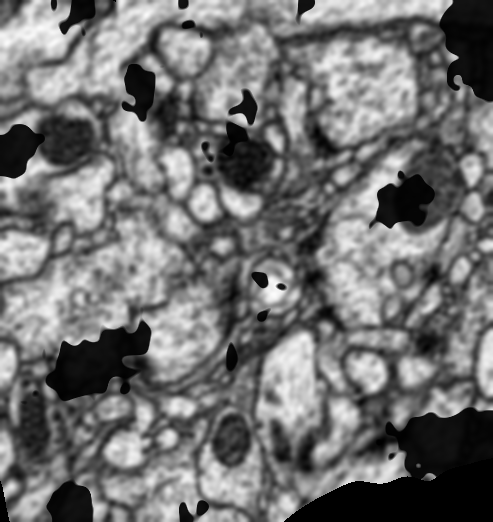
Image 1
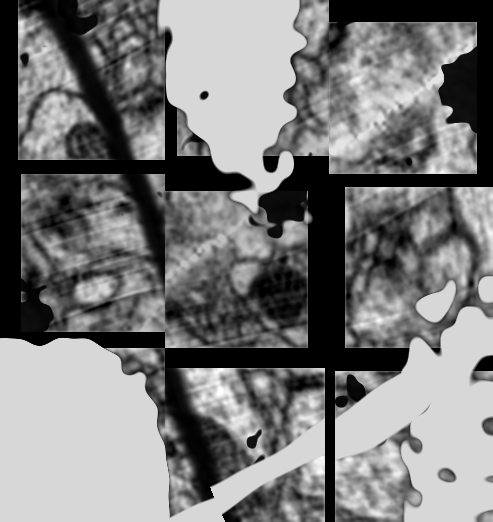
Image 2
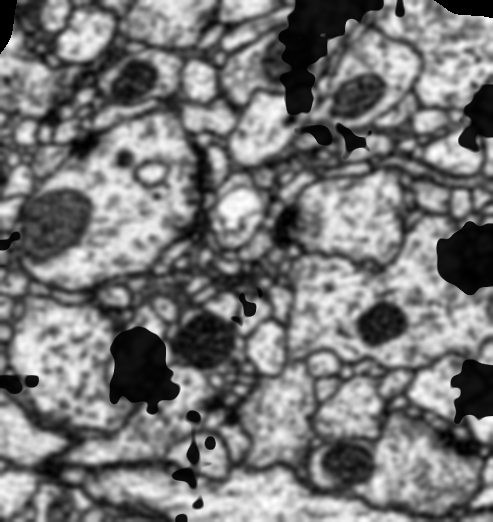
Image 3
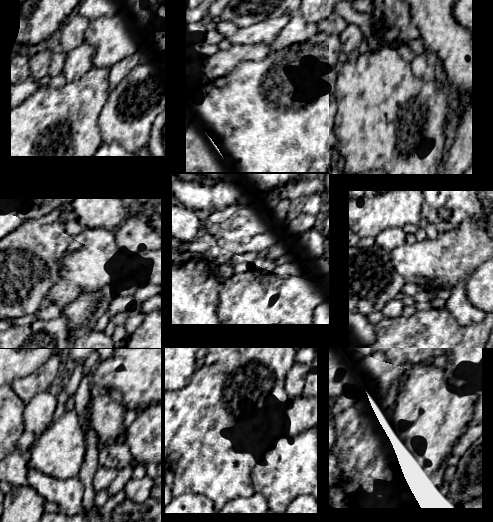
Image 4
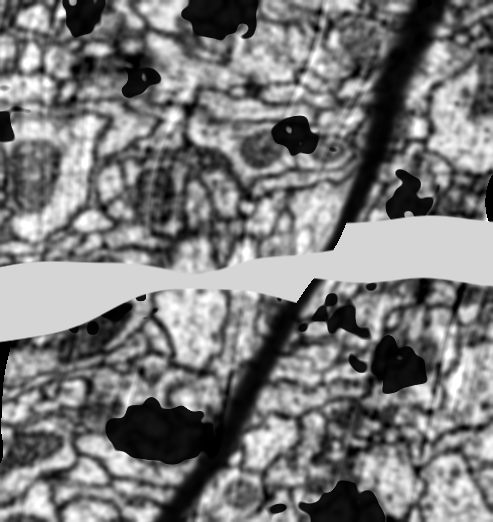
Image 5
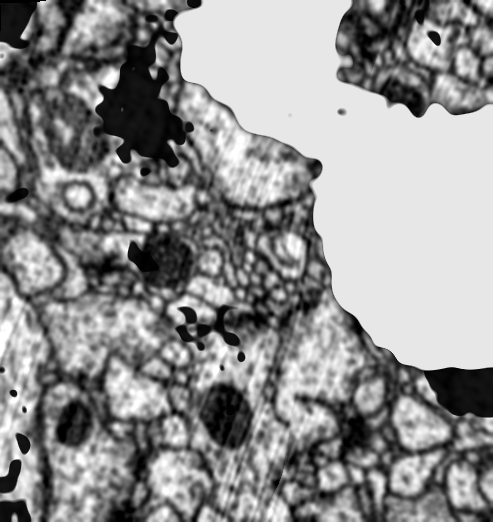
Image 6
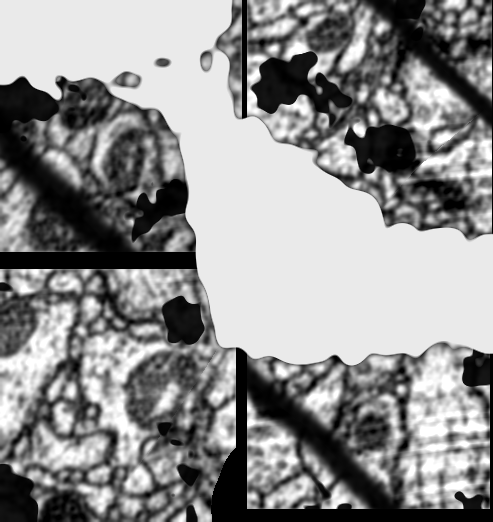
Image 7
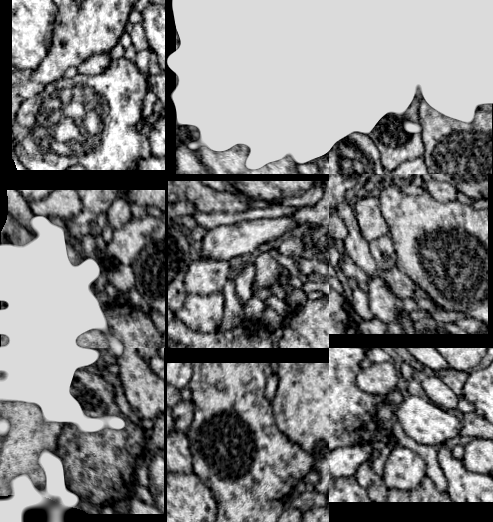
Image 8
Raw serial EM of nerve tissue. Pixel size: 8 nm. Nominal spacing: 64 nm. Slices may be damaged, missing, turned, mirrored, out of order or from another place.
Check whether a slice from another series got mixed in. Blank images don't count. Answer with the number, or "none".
5

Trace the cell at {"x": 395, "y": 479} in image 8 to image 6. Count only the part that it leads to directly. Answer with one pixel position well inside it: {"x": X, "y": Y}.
{"x": 411, "y": 473}

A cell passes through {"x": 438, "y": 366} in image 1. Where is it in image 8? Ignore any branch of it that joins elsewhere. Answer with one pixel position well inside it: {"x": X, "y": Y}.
{"x": 393, "y": 125}

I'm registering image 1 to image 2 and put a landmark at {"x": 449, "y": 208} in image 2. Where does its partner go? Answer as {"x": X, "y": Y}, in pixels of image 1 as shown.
{"x": 142, "y": 58}

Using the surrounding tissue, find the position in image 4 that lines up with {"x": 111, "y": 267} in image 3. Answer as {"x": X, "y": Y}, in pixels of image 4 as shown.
{"x": 328, "y": 148}

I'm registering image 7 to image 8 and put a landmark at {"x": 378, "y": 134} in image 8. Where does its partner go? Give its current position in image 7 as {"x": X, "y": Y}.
{"x": 109, "y": 106}

